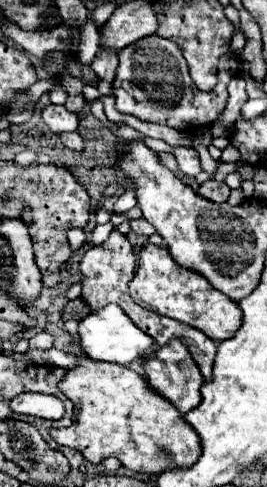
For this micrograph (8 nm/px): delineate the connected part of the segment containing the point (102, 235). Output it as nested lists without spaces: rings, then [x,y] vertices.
[[[111,222],[103,225],[97,225],[91,233],[92,246],[98,246],[104,243],[114,228],[115,226]]]

